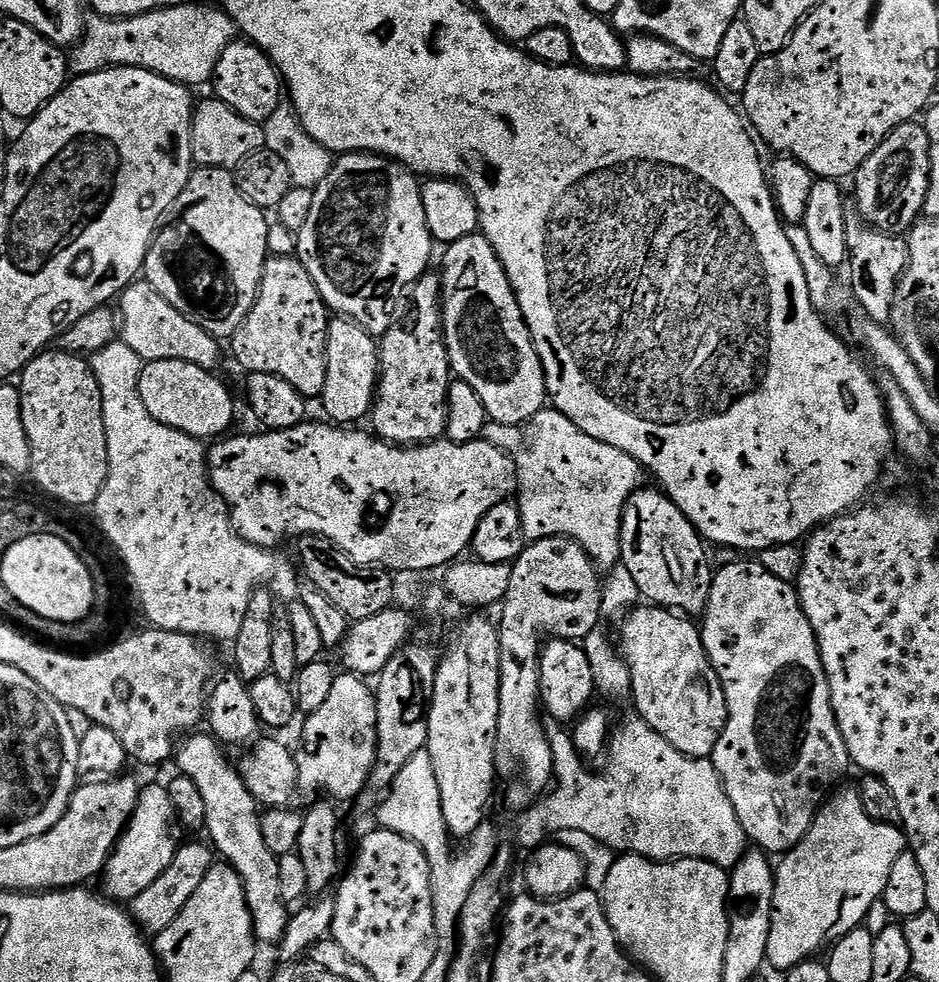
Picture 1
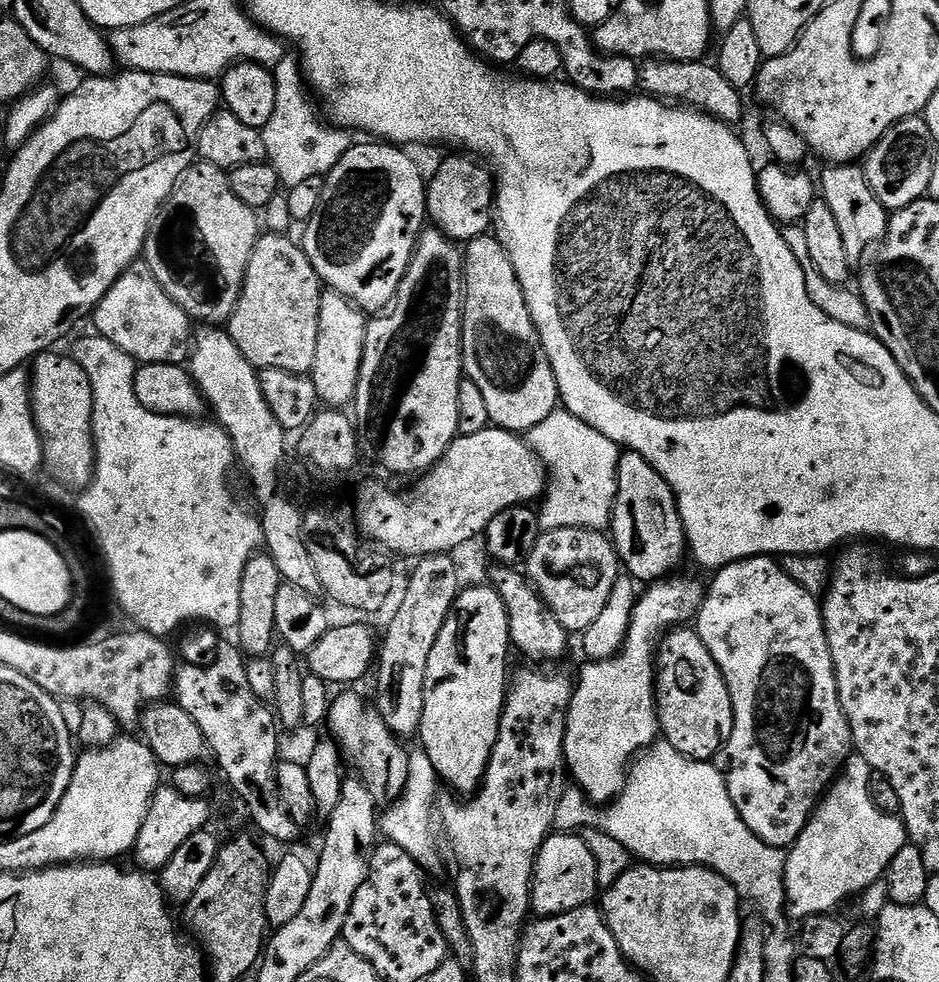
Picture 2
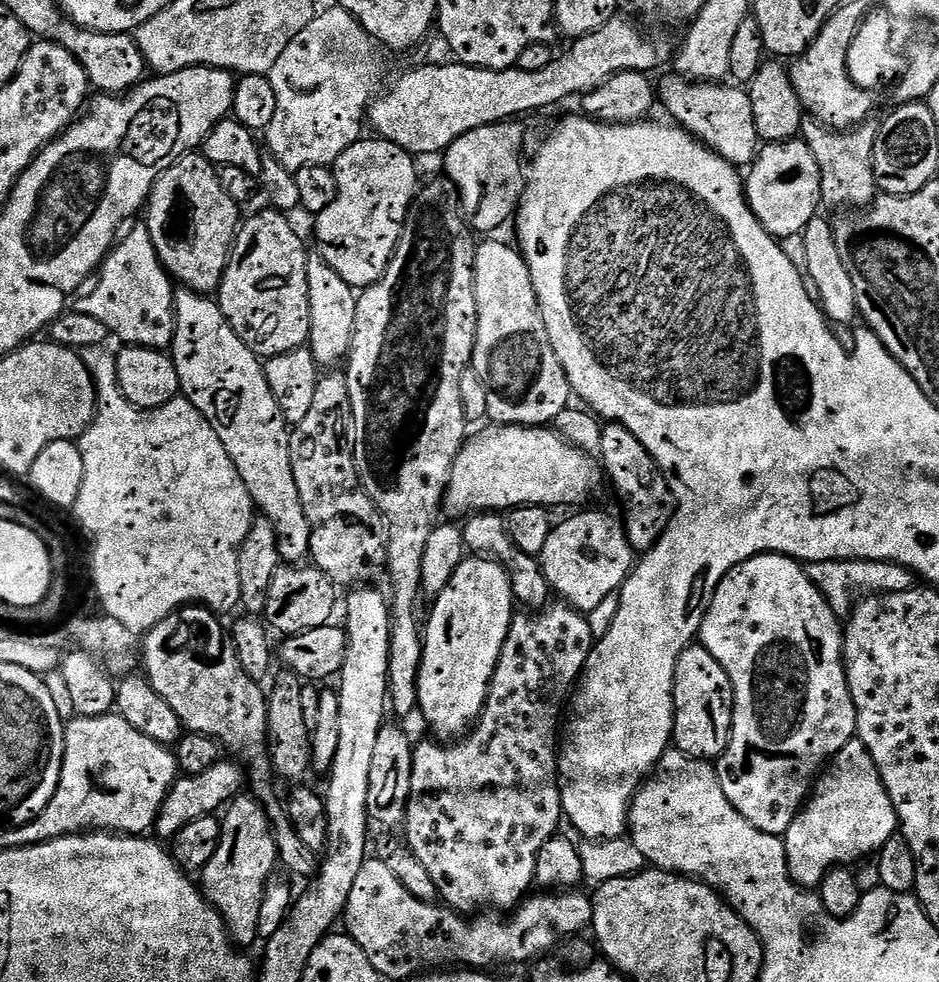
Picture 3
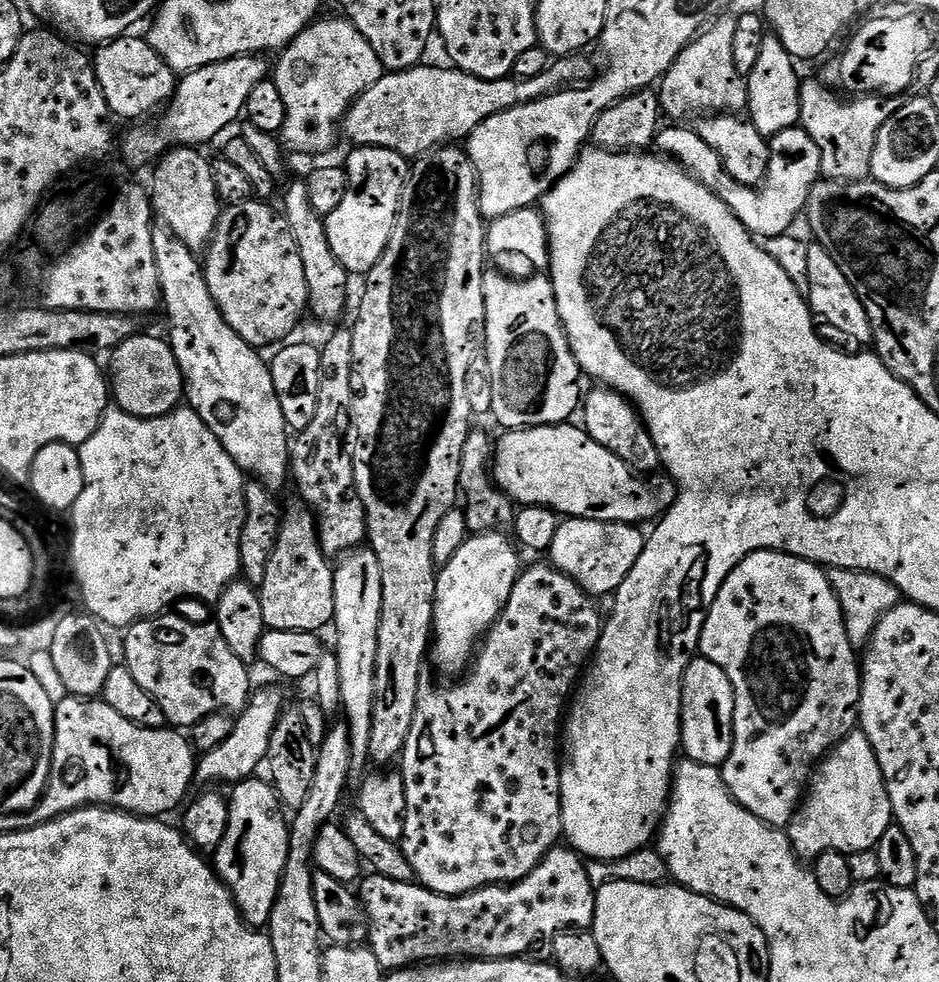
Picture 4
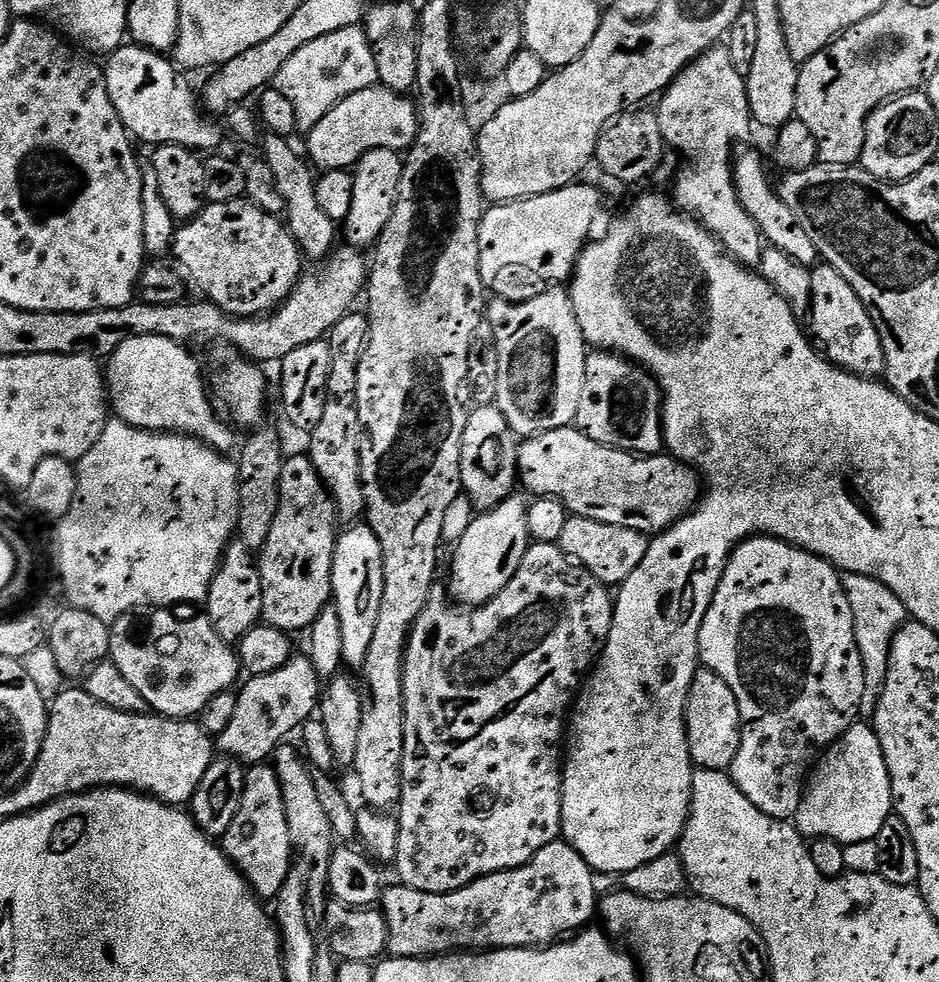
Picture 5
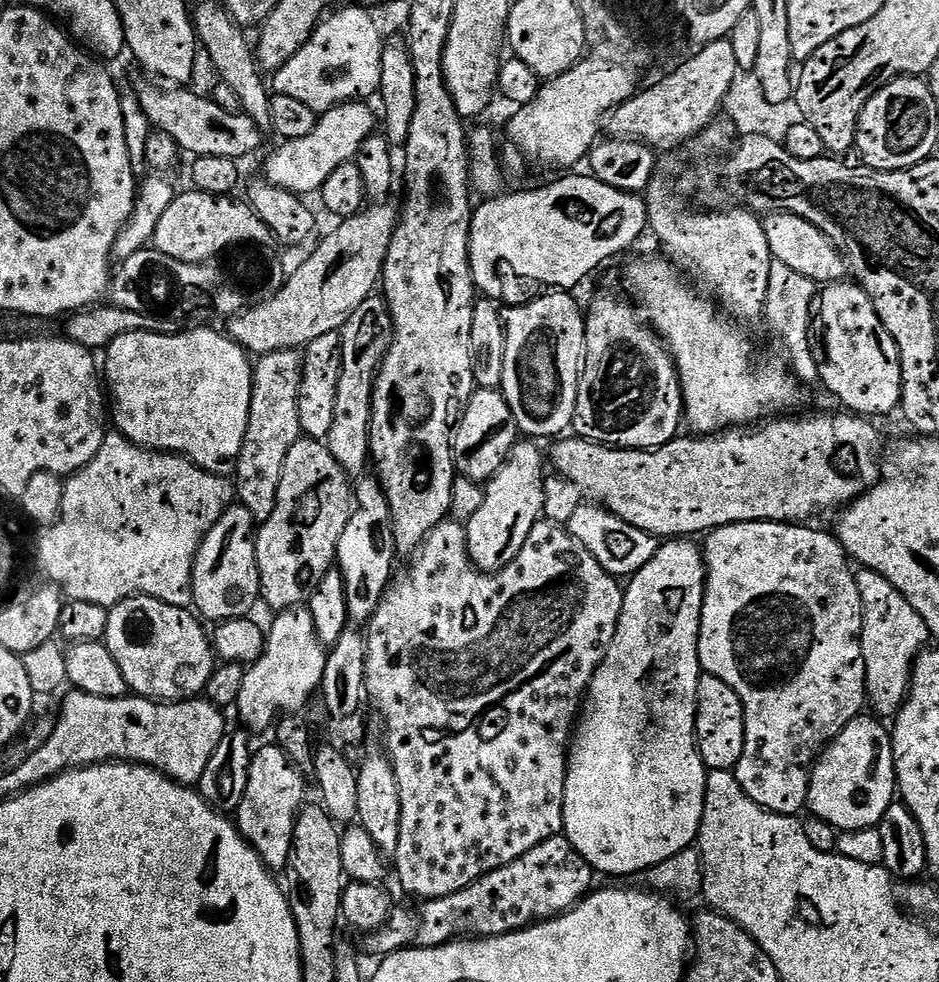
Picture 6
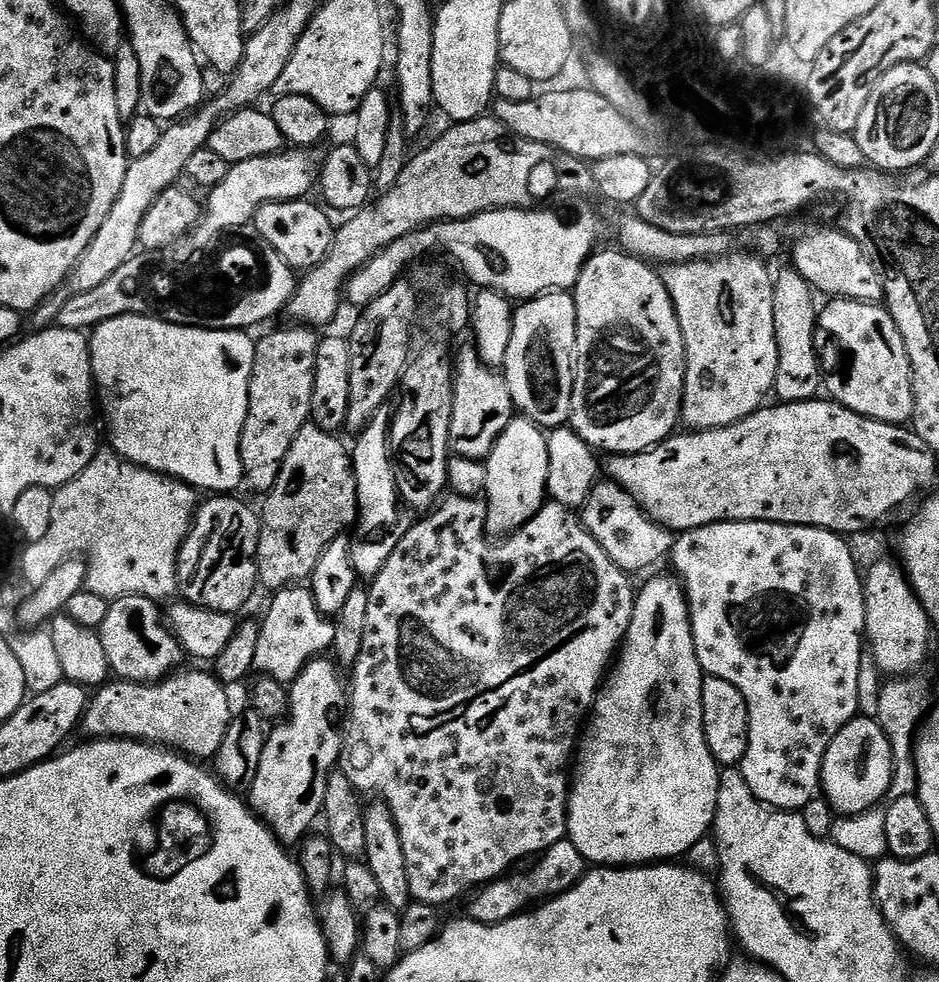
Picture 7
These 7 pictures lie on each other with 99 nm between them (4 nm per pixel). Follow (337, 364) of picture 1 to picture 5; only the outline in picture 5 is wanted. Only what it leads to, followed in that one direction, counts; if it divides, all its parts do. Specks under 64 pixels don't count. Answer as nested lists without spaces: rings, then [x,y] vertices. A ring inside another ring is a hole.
[[[265,135],[262,140],[262,145],[264,144],[262,159],[270,166],[270,174],[274,174],[276,189],[284,203],[288,233],[296,239],[296,244],[307,259],[309,256],[310,259],[316,260],[312,262],[323,262],[337,247],[338,224],[326,214],[326,210],[322,210],[322,206],[318,206],[317,177],[313,169],[306,163],[305,157],[301,153],[300,157],[292,149],[292,143],[293,141],[287,136]]]

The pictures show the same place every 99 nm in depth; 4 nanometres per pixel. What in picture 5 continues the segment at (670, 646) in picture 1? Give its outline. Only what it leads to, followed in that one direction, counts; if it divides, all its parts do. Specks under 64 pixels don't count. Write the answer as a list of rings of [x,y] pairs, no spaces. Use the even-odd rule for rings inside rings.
[[[701,667],[690,682],[684,721],[693,765],[715,772],[731,769],[740,749],[740,711],[734,690],[730,690],[730,686],[726,686],[726,682],[722,682],[722,678],[718,678],[718,674],[709,668]]]

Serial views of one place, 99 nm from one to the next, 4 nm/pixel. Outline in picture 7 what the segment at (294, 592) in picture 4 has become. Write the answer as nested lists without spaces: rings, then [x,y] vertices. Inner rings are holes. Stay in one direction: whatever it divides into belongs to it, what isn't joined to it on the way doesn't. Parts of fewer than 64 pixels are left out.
[[[311,422],[304,424],[302,430],[298,430],[298,438],[294,438],[294,446],[290,446],[290,454],[286,454],[286,462],[282,462],[282,470],[278,474],[278,482],[274,482],[271,492],[267,493],[266,500],[268,500],[268,505],[265,506],[264,512],[262,508],[262,515],[260,516],[260,541],[258,542],[258,554],[256,555],[256,574],[259,583],[263,587],[265,584],[269,588],[269,593],[275,594],[281,588],[300,586],[305,582],[311,581],[314,566],[318,566],[318,558],[322,558],[322,550],[326,550],[326,546],[330,546],[330,542],[334,542],[334,538],[345,535],[356,523],[360,506],[356,497],[356,479],[352,473],[352,458],[349,449],[346,447],[346,444],[344,448],[343,442],[339,440],[340,438],[339,435],[322,430],[317,424]]]

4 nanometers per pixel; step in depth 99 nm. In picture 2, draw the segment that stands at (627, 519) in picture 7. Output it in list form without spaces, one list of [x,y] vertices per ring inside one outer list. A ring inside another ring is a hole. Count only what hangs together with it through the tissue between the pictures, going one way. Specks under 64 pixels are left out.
[[[549,528],[541,531],[534,550],[527,558],[526,575],[546,602],[546,606],[554,610],[554,618],[562,622],[566,631],[569,634],[583,634],[606,607],[610,590],[614,590],[614,582],[622,575],[622,565],[616,554],[616,545],[603,531],[595,528]]]

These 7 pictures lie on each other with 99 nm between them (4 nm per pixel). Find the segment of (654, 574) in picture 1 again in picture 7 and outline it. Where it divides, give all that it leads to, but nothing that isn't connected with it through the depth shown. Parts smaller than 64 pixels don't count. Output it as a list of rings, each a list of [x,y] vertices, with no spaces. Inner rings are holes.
[[[615,251],[591,255],[574,287],[576,377],[570,427],[594,450],[631,454],[655,448],[681,423],[684,335],[660,272],[649,261]]]

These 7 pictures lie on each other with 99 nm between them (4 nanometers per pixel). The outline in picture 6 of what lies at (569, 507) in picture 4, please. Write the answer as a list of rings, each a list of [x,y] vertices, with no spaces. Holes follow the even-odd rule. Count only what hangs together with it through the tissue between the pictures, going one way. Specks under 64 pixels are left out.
[[[843,414],[844,416],[800,416],[797,420],[780,420],[784,418],[772,418],[761,423],[759,427],[737,426],[731,430],[721,430],[715,434],[685,434],[677,435],[675,440],[664,444],[661,448],[641,450],[639,448],[613,448],[607,444],[596,444],[592,440],[583,438],[560,438],[555,441],[550,452],[550,464],[557,473],[574,482],[574,486],[580,488],[581,493],[589,501],[595,502],[607,512],[612,512],[622,522],[630,522],[630,526],[638,526],[646,534],[657,538],[696,538],[696,535],[707,534],[713,528],[721,528],[727,524],[741,524],[742,522],[754,522],[755,520],[774,520],[777,522],[808,522],[811,516],[819,512],[832,512],[843,509],[859,496],[869,492],[875,484],[882,479],[882,452],[880,456],[880,432],[875,428],[871,419],[859,414]]]

